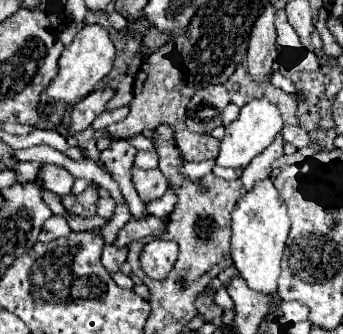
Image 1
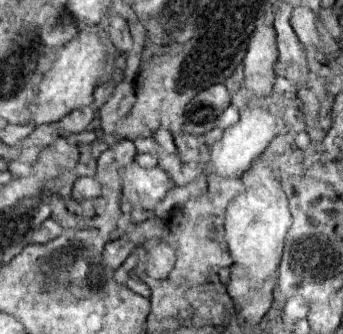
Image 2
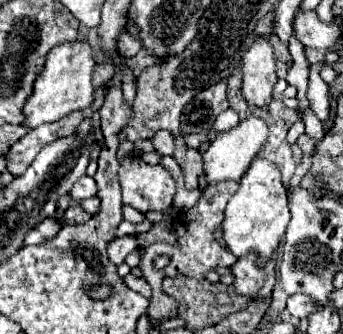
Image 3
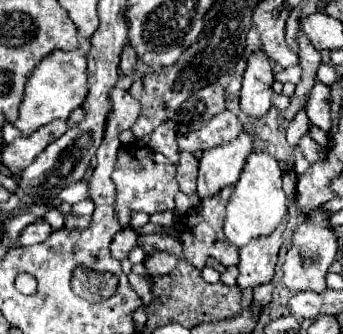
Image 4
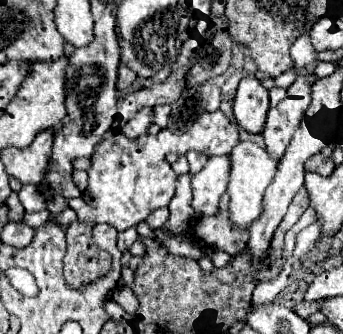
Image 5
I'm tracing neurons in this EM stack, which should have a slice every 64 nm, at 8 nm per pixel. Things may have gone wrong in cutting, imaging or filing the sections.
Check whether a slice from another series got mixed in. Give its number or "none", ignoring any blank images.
none

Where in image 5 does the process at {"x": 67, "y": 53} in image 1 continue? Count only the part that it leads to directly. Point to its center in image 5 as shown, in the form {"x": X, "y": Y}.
{"x": 40, "y": 101}

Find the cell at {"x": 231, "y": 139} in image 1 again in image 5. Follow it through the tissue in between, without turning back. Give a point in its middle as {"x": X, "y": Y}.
{"x": 208, "y": 185}

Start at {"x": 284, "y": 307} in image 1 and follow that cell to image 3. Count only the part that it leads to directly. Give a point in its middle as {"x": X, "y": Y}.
{"x": 299, "y": 305}

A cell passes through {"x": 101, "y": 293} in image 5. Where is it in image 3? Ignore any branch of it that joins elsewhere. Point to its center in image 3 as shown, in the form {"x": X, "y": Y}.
{"x": 44, "y": 288}

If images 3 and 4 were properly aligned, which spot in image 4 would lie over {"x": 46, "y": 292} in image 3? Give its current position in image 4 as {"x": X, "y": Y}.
{"x": 46, "y": 292}

